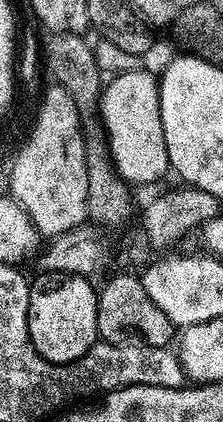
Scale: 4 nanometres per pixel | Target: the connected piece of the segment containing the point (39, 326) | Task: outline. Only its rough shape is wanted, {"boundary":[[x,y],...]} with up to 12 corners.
{"boundary":[[56,271],[30,280],[29,337],[50,363],[99,339],[97,287]]}

